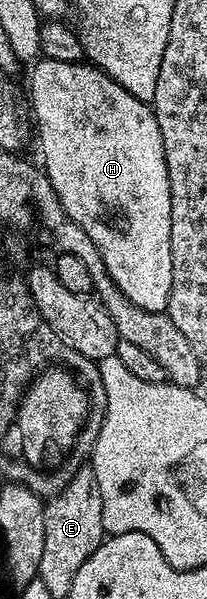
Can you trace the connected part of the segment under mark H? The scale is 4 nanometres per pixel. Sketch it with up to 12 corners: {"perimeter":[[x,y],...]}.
{"perimeter":[[40,58],[42,170],[146,311],[173,285],[161,129],[87,61]]}

